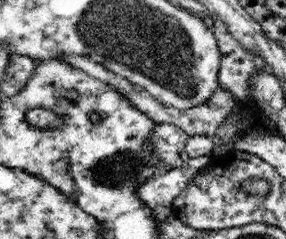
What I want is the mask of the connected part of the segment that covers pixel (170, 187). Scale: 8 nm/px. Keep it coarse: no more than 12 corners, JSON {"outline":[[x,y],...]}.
{"outline":[[209,155],[144,180],[135,192],[158,222],[173,216]]}

